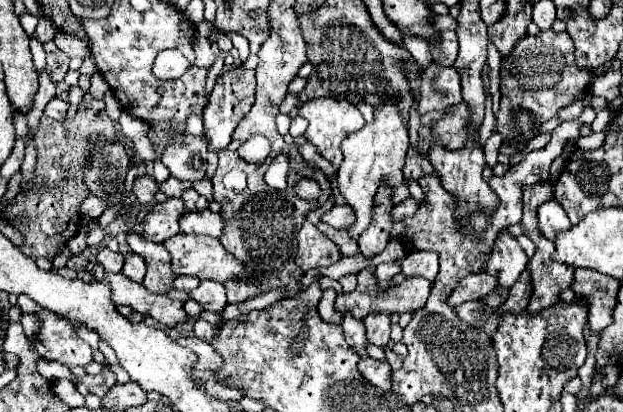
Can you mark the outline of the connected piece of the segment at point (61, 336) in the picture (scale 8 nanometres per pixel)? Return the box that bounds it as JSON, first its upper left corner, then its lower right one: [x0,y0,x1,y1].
[34,311,92,367]

